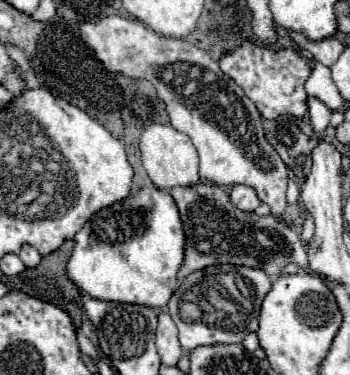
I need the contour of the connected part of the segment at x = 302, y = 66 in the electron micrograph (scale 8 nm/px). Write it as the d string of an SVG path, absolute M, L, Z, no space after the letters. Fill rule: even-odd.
M253 43L239 45L233 53L223 55L219 61L225 75L237 81L243 87L245 95L257 105L259 113L265 119L277 119L277 115L303 117L307 111L307 93L305 81L311 75L307 61L295 49L273 51L269 47L255 47Z

